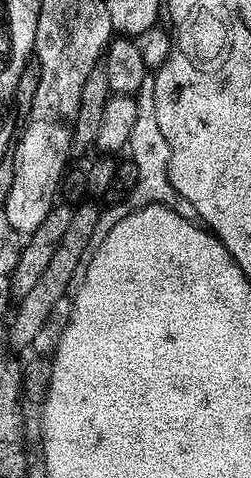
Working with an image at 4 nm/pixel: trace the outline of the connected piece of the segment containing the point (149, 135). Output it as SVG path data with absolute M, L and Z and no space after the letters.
M142 89L136 95L138 114L135 117L134 126L128 138L127 152L130 161L138 168L138 184L134 189L125 196L121 201L111 204L110 208L106 207L101 210L97 226L100 231L104 231L105 235L100 235L100 239L96 239L95 231L90 235L89 252L94 252L98 246L102 245L102 241L106 239L107 233L114 229L114 225L119 223L130 213L136 212L138 209L146 208L150 204L165 204L170 205L175 202L175 199L168 195L168 186L172 183L170 179L170 159L172 157L172 149L169 146L169 141L165 134L162 133L157 119L156 98L153 97L149 90Z

